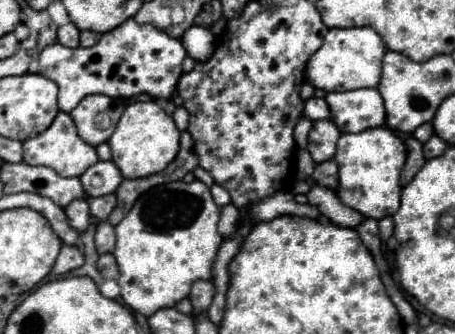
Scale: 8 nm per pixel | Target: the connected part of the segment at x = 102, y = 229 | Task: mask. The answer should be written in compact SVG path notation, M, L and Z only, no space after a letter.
M101 221L97 225L95 233L95 245L98 253L111 253L115 247L115 229L107 221Z

